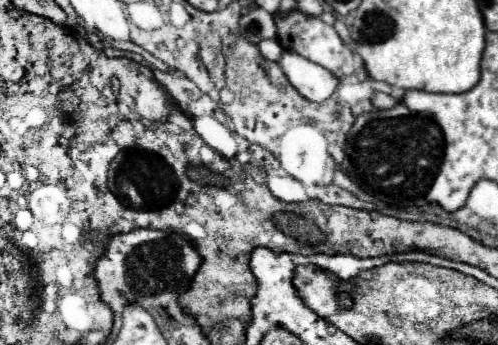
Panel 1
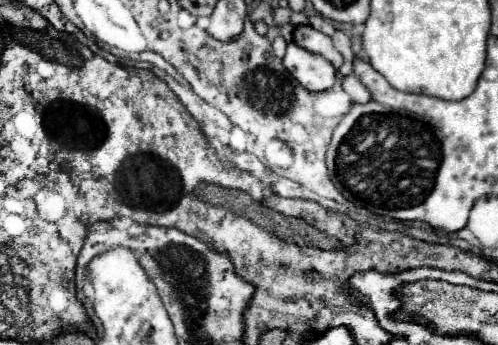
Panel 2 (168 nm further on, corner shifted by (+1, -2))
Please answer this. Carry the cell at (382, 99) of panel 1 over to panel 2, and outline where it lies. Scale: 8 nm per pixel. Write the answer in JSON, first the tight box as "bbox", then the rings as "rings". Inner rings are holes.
{"bbox":[342,75,370,103],"rings":[[[354,75],[344,77],[344,81],[342,81],[342,89],[350,95],[350,99],[352,99],[354,103],[366,103],[366,101],[370,101],[370,93],[368,93],[368,89],[366,89]]]}

